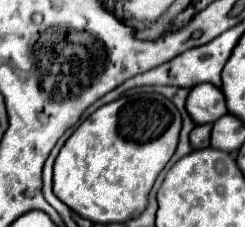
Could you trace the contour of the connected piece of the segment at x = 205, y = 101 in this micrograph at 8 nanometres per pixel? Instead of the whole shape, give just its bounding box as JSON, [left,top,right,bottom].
[186,83,228,125]

